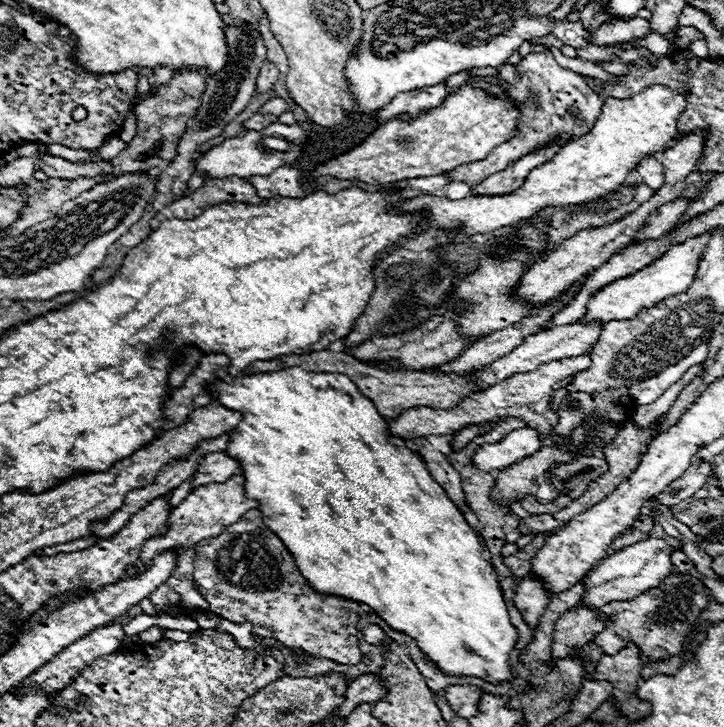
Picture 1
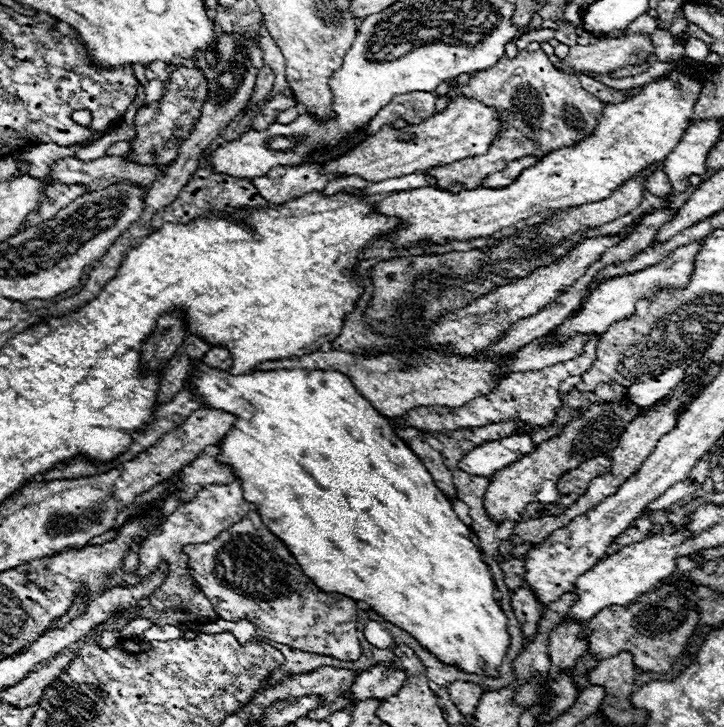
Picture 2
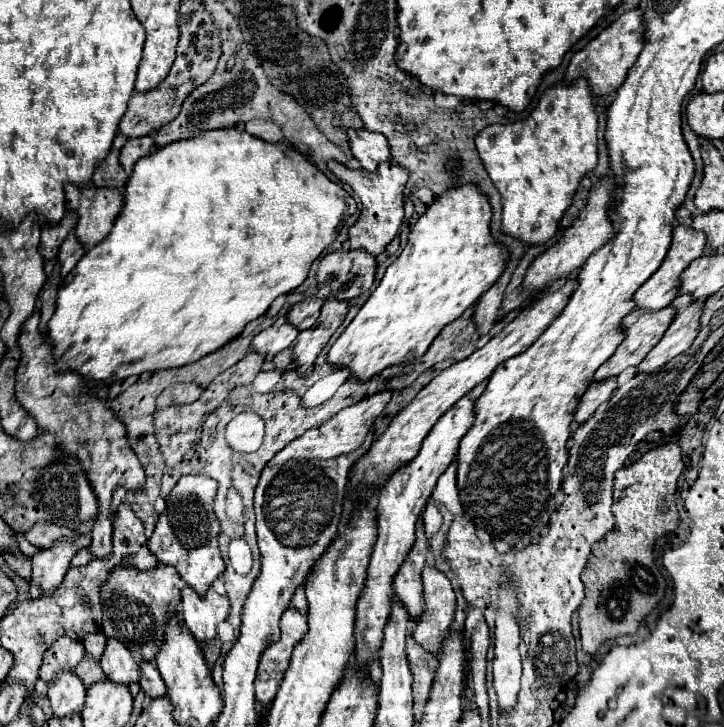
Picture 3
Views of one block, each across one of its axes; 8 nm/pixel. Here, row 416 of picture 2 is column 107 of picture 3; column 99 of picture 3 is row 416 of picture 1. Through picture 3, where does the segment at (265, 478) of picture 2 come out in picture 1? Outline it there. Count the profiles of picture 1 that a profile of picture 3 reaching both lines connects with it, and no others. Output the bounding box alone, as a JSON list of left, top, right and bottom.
[210,368,516,684]

